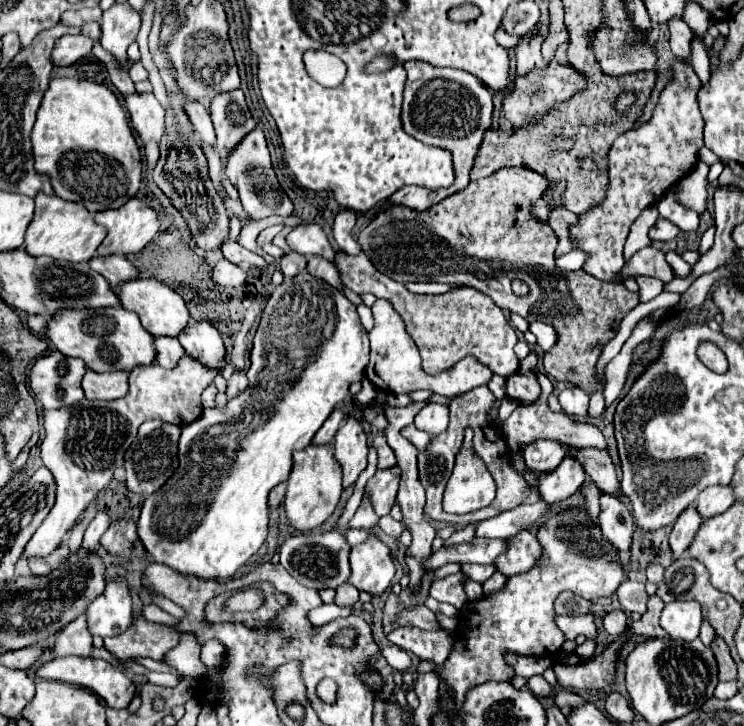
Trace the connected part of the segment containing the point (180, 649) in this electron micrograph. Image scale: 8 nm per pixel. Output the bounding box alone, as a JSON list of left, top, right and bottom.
[164,636,216,678]

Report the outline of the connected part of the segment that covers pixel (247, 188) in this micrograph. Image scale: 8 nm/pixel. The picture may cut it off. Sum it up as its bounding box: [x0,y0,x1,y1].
[226,127,294,218]

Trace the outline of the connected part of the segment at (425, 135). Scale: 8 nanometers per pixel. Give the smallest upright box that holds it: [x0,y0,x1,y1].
[388,62,492,210]

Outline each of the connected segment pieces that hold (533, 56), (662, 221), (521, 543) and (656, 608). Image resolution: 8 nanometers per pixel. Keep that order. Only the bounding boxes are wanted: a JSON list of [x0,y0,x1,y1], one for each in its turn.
[[516,36,544,76],[650,218,678,240],[494,530,542,576],[628,596,666,638]]

